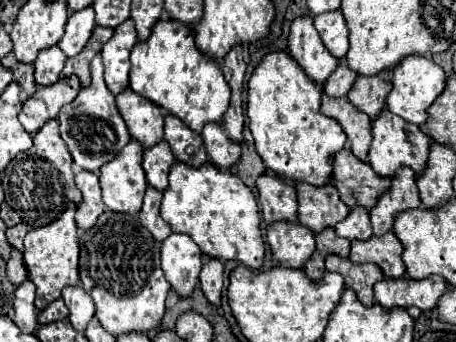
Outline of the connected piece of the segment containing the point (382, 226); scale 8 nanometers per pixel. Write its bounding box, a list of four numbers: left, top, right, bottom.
[369,166,419,236]

